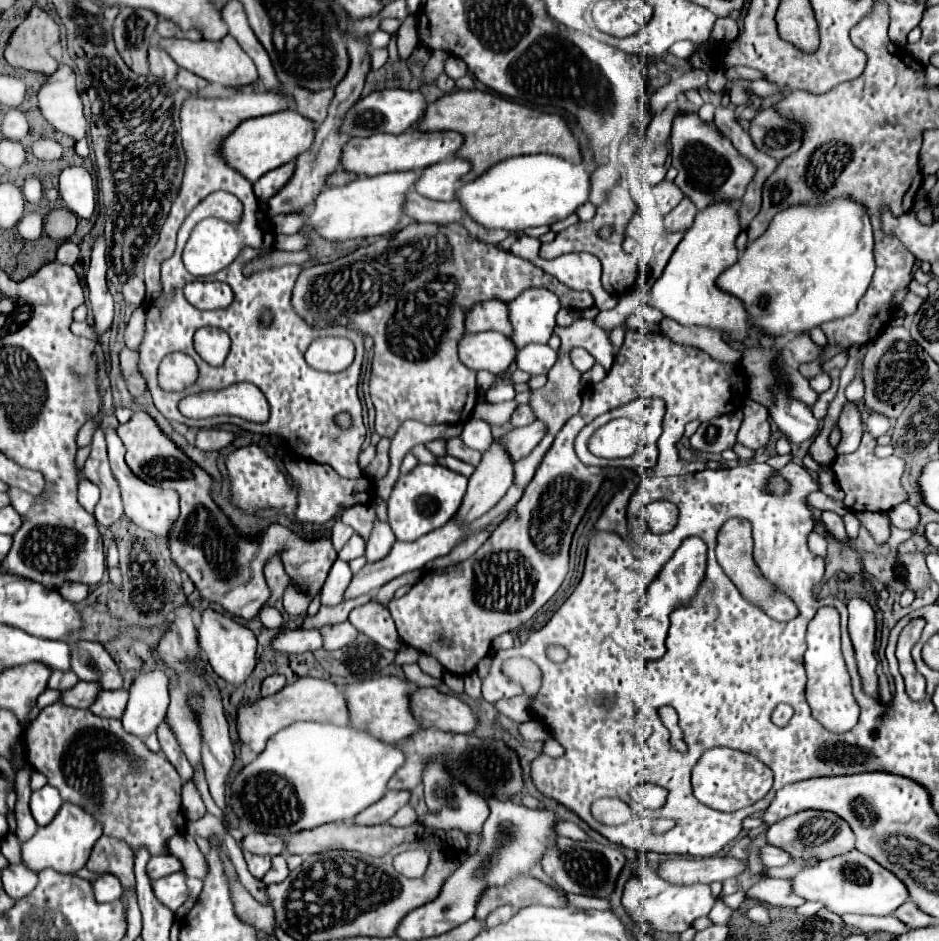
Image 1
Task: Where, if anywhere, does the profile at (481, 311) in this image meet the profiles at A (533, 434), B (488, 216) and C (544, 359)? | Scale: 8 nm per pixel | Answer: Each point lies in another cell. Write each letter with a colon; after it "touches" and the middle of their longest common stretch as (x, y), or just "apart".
A: apart
B: apart
C: apart

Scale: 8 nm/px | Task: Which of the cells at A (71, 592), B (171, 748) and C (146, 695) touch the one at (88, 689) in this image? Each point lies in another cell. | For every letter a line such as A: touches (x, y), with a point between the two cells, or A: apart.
A: apart
B: apart
C: apart

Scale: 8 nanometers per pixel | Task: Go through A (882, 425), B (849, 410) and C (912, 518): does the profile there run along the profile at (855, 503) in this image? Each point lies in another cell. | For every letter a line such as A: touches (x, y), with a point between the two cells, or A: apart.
A: touches (870, 433)
B: touches (855, 449)
C: touches (895, 507)

